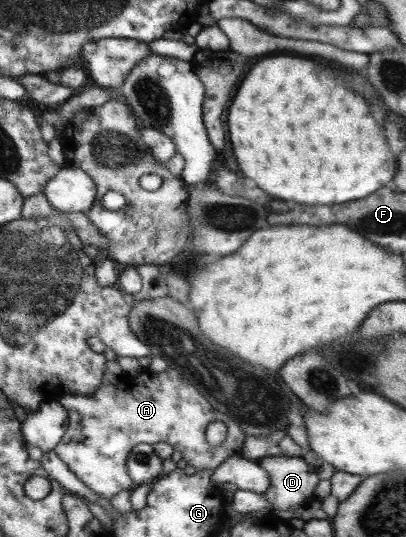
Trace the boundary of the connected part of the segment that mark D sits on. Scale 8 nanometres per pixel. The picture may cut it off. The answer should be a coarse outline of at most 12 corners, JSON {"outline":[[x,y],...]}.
{"outline":[[302,457],[257,461],[269,475],[270,508],[310,504],[317,468]]}

